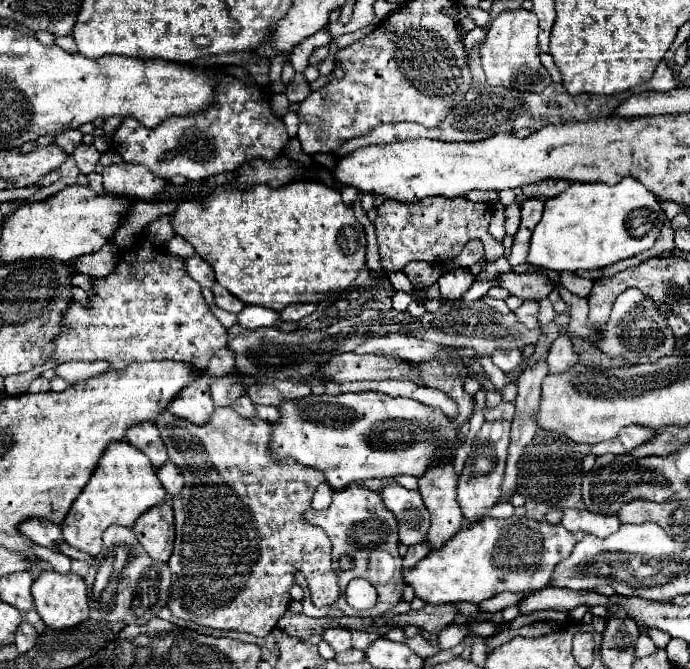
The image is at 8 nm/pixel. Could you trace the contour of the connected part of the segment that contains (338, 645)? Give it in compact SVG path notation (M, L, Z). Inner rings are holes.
M330 628L324 632L324 640L336 650L346 650L350 648L350 632L348 630L342 630L342 628Z

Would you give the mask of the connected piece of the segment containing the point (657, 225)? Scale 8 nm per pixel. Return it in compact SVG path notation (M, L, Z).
M632 176L614 186L572 182L562 194L546 200L542 220L532 232L528 262L556 272L604 268L652 248L664 222L658 198Z

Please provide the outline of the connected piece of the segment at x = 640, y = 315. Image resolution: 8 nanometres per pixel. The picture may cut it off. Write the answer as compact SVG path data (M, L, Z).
M624 290L610 314L608 328L602 332L602 338L590 338L602 352L608 352L608 356L624 356L632 360L632 364L652 362L660 356L674 352L674 336L668 328L666 316L660 316L656 308L652 308L652 300L642 296L640 290Z

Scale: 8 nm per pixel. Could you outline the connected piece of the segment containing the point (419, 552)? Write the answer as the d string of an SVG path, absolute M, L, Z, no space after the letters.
M424 540L422 544L416 544L416 546L410 546L408 548L408 554L404 556L404 564L402 564L402 572L406 572L408 568L412 568L412 566L416 566L426 554L430 552L430 548L428 548L428 542Z

